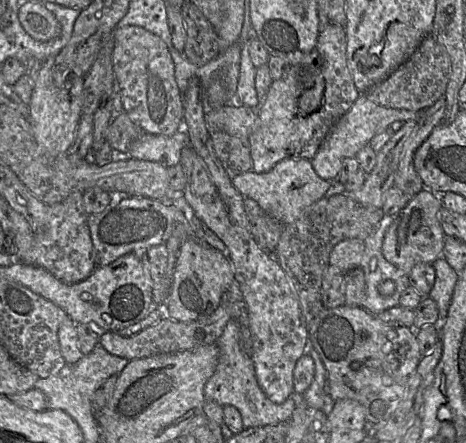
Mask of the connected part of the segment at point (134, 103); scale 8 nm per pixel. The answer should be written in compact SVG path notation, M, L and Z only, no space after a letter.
M138 26L117 27L112 33L112 67L124 112L143 131L171 136L183 127L183 94L175 80L175 68L166 43Z

